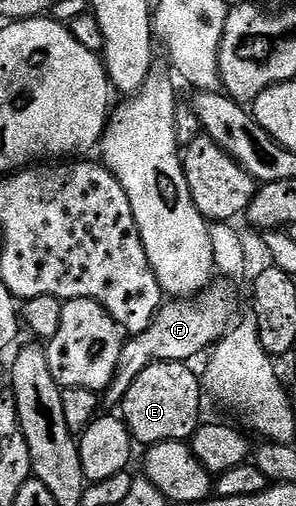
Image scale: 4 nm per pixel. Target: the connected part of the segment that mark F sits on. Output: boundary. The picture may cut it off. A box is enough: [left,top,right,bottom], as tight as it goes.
[105,282,235,406]

